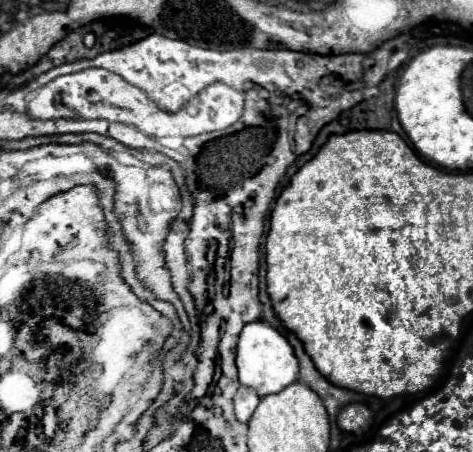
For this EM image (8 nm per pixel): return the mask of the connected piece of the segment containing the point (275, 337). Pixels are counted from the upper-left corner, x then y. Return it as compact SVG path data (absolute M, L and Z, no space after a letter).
M264 321L248 323L242 329L236 347L236 367L240 385L252 387L260 397L280 393L284 387L298 381L298 359L294 357L292 345Z

